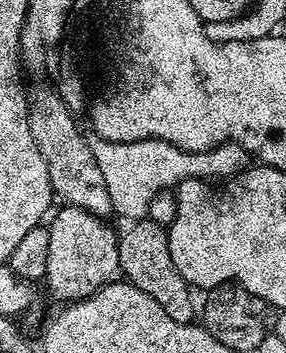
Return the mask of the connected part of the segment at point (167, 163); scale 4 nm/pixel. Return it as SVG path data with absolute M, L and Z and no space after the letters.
M99 135L87 136L85 142L92 156L99 163L100 172L107 183L108 194L114 211L128 222L145 219L148 206L156 194L171 191L186 180L227 180L251 167L250 152L239 143L222 143L212 150L184 151L168 142L146 139L134 143L108 142Z

